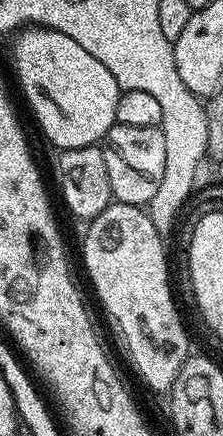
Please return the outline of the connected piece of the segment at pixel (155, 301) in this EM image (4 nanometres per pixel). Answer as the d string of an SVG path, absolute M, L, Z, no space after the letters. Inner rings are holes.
M109 203L99 217L88 220L85 240L81 243L81 259L85 262L85 271L93 282L93 291L105 311L117 322L121 335L125 338L125 347L129 350L129 359L137 370L137 375L153 391L167 393L172 389L179 369L191 354L189 335L185 332L185 323L177 312L177 303L173 300L173 287L169 284L169 259L165 256L165 243L162 232L151 225L148 210L118 203Z

